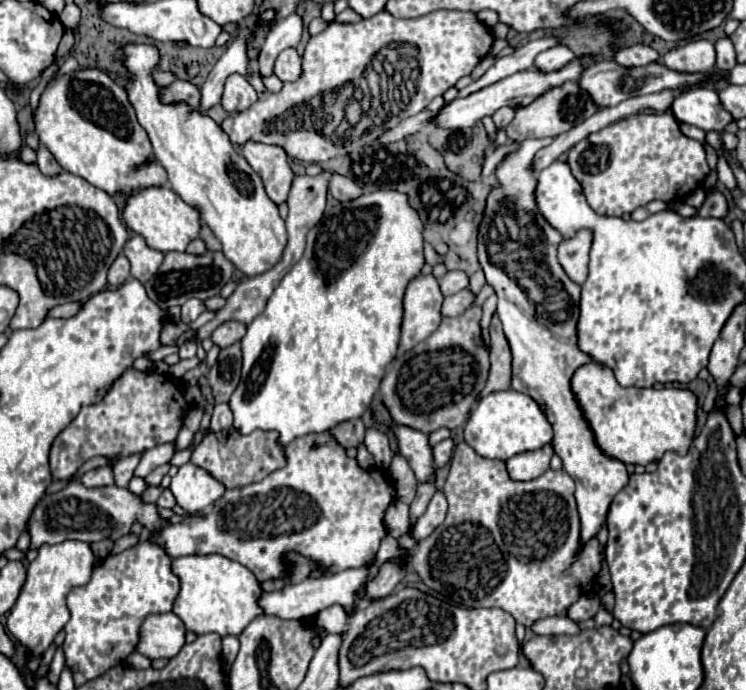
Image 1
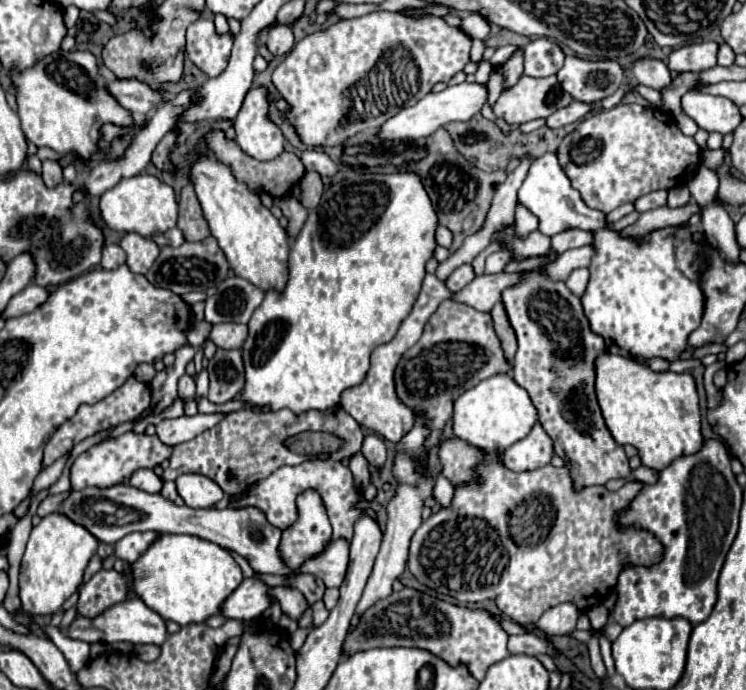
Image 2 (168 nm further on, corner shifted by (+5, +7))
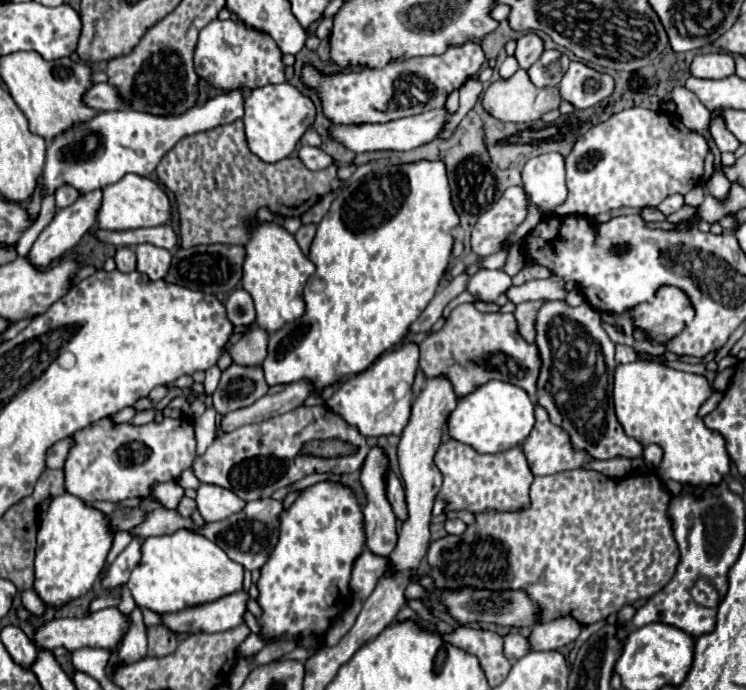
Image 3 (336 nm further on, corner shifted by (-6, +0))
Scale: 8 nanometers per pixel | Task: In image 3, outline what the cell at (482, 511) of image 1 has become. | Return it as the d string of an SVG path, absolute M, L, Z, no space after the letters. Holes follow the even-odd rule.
M572 469L572 471L564 471L564 473L554 473L554 475L546 475L546 477L536 477L532 487L530 487L530 499L532 505L526 511L518 511L518 513L500 513L500 511L486 511L476 515L476 523L470 525L466 529L464 535L456 537L456 535L446 535L444 539L438 539L430 545L428 549L428 563L430 563L430 573L436 581L436 587L442 589L460 589L460 587L478 587L478 589L524 589L528 591L528 595L542 607L542 615L540 615L540 623L544 621L552 621L556 617L564 617L564 615L572 615L576 617L580 623L590 625L596 623L604 617L610 617L614 613L618 613L624 605L632 605L638 599L648 599L654 593L658 593L674 575L680 553L678 553L678 545L674 541L674 533L672 533L672 521L668 517L668 503L672 499L670 493L664 491L664 485L658 477L658 473L654 469L646 469L646 471L634 471L624 475L622 479L610 479L598 471L590 471L590 469Z

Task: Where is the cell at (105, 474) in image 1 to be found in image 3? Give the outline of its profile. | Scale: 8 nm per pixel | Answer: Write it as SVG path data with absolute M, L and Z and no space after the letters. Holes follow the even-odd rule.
M104 417L88 427L76 431L72 435L74 447L68 451L68 459L64 463L64 485L66 491L80 497L82 501L124 501L124 499L144 499L152 493L156 483L176 481L184 469L188 469L196 457L196 437L194 425L186 417L164 417L160 423L150 421L146 425L132 423L114 423L110 417Z

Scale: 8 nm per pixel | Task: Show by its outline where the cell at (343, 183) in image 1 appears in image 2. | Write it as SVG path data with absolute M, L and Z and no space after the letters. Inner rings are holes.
M305 150L301 154L301 162L307 172L319 172L323 178L333 178L339 172L335 162L321 150Z

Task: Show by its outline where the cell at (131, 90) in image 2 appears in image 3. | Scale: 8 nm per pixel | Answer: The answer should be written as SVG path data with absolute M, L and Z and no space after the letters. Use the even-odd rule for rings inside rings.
M98 83L90 87L84 93L84 105L96 109L96 111L114 111L114 109L126 109L128 105L118 97L118 91L108 83Z

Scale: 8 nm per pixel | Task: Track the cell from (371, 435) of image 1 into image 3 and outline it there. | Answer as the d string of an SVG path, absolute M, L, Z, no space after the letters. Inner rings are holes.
M392 471L386 473L386 483L388 483L388 489L386 489L386 493L388 493L388 501L390 501L392 509L394 509L394 515L396 515L400 521L408 519L406 495L404 495L404 487L402 487L402 483L398 481L398 477L396 477Z

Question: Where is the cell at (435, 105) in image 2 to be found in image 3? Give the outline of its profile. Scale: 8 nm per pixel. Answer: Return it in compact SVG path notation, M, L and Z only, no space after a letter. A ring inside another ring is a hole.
M432 109L420 115L404 117L404 119L394 119L388 123L362 123L362 125L332 125L328 129L330 137L338 143L342 143L346 149L354 153L364 153L364 151L410 151L414 147L420 147L432 139L436 139L436 133L444 127L448 119L446 109Z

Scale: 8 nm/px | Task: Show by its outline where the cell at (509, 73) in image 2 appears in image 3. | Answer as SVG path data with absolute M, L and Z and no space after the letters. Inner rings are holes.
M526 33L518 39L518 45L516 45L516 59L520 63L522 69L528 69L532 63L536 63L540 59L544 51L544 43L542 39L536 35L536 33Z

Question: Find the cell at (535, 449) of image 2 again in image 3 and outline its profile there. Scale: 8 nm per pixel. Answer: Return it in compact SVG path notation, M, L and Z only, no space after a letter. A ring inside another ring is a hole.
M534 403L534 415L534 429L522 443L534 475L552 475L568 469L578 469L584 463L594 461L588 459L584 451L572 451L572 443L568 443L568 431L556 427L548 419L544 407L540 407L538 403Z

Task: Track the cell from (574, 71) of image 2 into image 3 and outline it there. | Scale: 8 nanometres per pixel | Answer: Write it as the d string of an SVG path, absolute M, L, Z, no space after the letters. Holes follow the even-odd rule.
M572 61L558 89L564 101L572 103L576 109L588 109L614 91L614 79L580 61Z

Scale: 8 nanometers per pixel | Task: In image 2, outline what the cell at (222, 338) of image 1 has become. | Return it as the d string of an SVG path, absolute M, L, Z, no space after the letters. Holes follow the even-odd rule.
M235 322L215 324L211 328L211 334L209 334L209 338L219 348L241 348L245 336L247 336L247 326L245 324L235 324Z

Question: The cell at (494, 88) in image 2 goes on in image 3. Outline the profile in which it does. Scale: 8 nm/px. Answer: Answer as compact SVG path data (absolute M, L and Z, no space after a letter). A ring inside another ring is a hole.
M508 56L499 69L500 77L508 79L519 69L519 64L514 56Z

